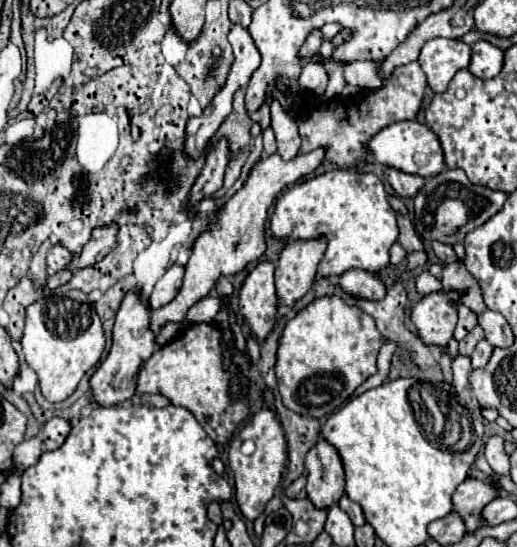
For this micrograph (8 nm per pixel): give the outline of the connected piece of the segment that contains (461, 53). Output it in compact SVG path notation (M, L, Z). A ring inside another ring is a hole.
M432 39L418 57L418 63L426 75L428 87L434 93L444 93L456 75L456 71L470 65L472 47L458 39Z

